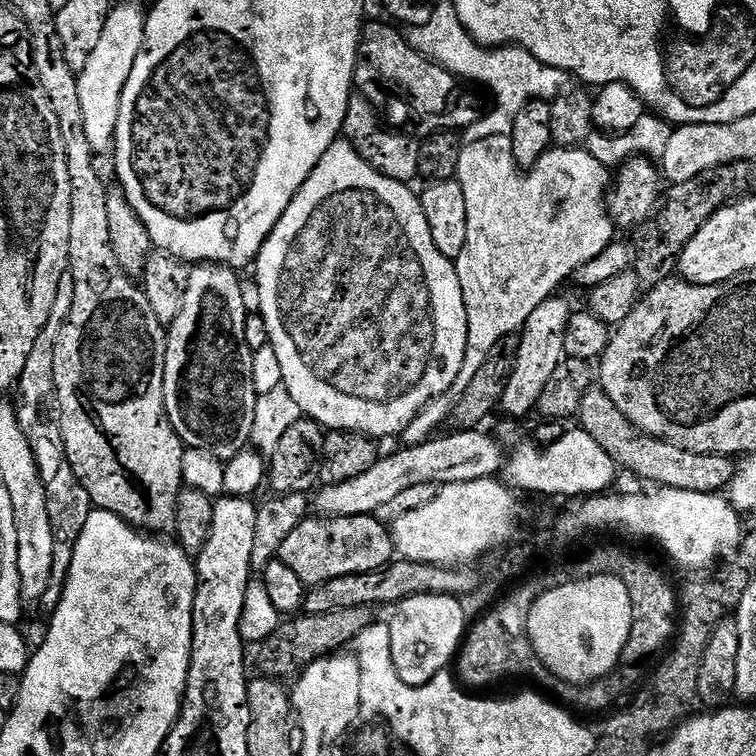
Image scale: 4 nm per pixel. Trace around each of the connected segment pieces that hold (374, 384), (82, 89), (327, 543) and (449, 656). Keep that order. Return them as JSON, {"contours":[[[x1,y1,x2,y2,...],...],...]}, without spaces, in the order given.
{"contours":[[[337,138,322,154,318,166,306,178,306,182,296,191,290,206,278,218,274,230,266,238,260,253,254,261,254,279,262,290,262,306,259,315,264,317,268,331,268,343,278,354,278,362,282,365,282,385,290,390,290,398,298,402,301,413,307,419,315,420,321,428,334,432,361,432,363,436,381,438,380,436,399,437,414,422,414,418,431,400,441,396,458,378,458,370,462,370,462,362,466,358,466,338,468,337,468,319,466,318,466,302,462,298,462,282,458,282,456,265,448,260,434,246,434,238,430,238,430,226,426,222,426,214,420,205,420,197,411,192,407,183,386,178,375,172,347,140]],[[117,3,106,18,106,26,102,26,102,38,98,38,94,54,90,54,86,66,76,77,78,98,82,101,82,126,86,128,86,139,92,151,97,154,111,153,116,143,122,90,144,45,145,19,145,9,140,9,136,4]],[[375,515,329,516,312,519,305,518,298,526,294,526,290,538,286,538,286,542,282,542,282,550,278,557,282,562,286,562,286,566,290,566,290,570,294,570,294,574,298,574,298,578,302,578,302,582,306,586,325,584,334,578,342,578,350,574,373,572,393,563,394,557,397,555,389,525,383,520,377,520]],[[422,594,400,601,398,607,393,611,397,612,393,614,392,620,390,619,388,629,390,630,390,650,394,658,394,666,398,670,398,678,402,678,402,682,417,688,430,682,439,672,445,671,451,660,453,663,466,635,464,608,460,604,463,603,457,597,446,594]]]}

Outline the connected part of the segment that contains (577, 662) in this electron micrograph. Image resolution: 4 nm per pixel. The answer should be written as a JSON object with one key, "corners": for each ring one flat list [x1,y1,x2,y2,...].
{"corners":[[611,574,588,576,543,592,528,615,528,637,541,665,559,680,587,686,617,671,632,629,632,603,622,582]]}

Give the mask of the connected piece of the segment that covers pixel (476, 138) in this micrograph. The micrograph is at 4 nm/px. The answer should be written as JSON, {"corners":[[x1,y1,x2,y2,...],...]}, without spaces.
{"corners":[[451,2,435,5,432,17,426,26,408,28,406,35,410,46,422,53,427,60,442,65,447,72,452,72,461,81,473,80,492,91,496,99,496,109,489,116,481,115,473,124,463,129,464,144,482,142,482,138,495,136,511,136,514,130,514,118,518,118,518,110,535,100,549,102,558,99,573,87,573,77,566,70,558,70,554,66,546,66,534,58,532,52,519,46,481,46,474,37,464,31,462,22]]}

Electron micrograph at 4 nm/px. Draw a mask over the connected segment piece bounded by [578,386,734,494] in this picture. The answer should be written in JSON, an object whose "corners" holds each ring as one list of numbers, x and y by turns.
{"corners":[[594,386,582,398,582,406,578,413,579,427,584,429,606,454,621,469,633,472,640,480,649,480,660,488,677,488,679,492,707,492,716,494,731,481,734,475,734,464,727,456,714,454,698,454,686,450,677,444,659,440,653,436,638,434,631,422,610,402,610,398,599,386]]}

